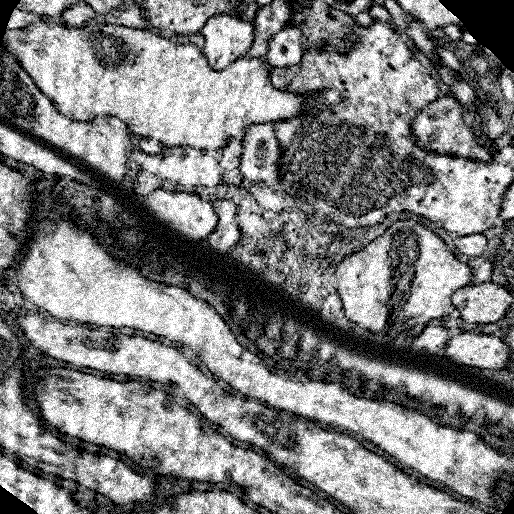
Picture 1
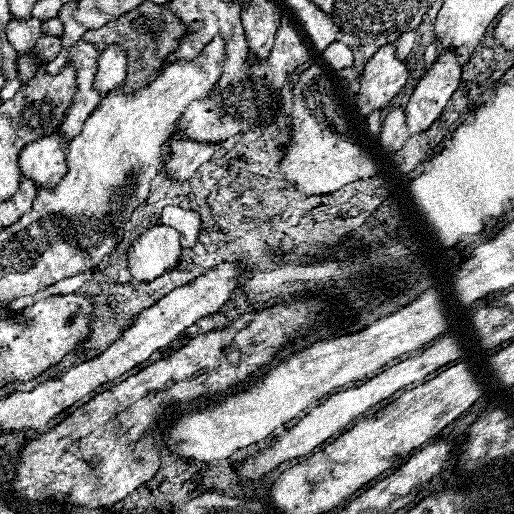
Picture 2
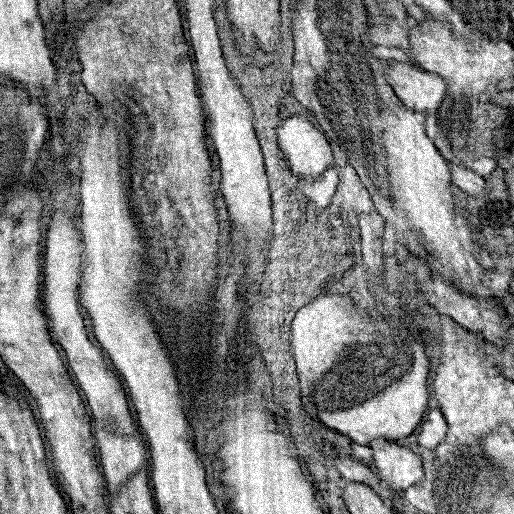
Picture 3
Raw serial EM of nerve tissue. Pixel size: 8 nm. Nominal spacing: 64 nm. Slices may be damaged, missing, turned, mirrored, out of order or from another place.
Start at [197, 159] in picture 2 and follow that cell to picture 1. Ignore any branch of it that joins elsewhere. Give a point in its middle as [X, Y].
[260, 157]

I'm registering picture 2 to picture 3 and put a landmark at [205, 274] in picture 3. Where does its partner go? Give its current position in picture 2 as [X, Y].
[304, 299]

